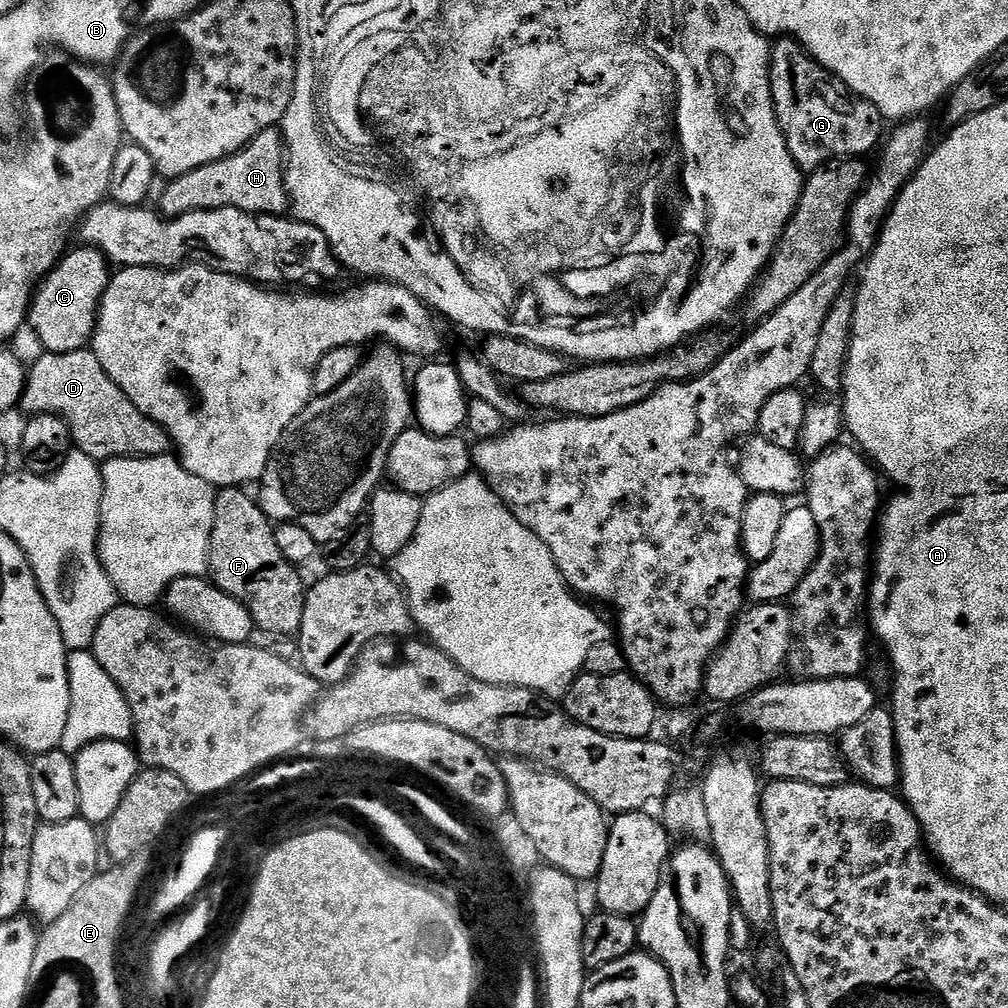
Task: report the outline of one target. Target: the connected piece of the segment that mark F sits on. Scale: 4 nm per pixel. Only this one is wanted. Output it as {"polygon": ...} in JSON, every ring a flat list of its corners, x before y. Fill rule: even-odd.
{"polygon":[[243,487,217,491,207,575,218,590,230,594,250,610,253,625,259,631,269,632,274,638,295,637,302,626,306,583,300,577,301,569,282,558,278,542,274,542,273,521,244,492,247,491]]}

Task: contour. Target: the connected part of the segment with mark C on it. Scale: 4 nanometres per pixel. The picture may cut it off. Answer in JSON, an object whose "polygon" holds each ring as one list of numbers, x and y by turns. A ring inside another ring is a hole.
{"polygon":[[76,246,71,252,72,249,61,256,60,263,52,269,52,273,40,281,40,287,32,298,32,307,28,309,27,323,30,328,32,324,44,352,78,352,91,341,96,330,96,313,100,311,100,300,110,279,109,262,99,250]]}

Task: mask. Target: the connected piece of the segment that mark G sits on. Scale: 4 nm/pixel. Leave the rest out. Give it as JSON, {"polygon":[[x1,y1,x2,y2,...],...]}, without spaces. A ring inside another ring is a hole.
{"polygon":[[780,38,771,45,768,77,778,126,786,138,786,146,790,150,794,162,805,173,813,172,814,169,820,168,831,160,867,157,867,152,872,147,873,151,881,143,886,132,886,121,883,114,868,100,855,96,833,72,826,70,814,57,809,56,796,40]]}

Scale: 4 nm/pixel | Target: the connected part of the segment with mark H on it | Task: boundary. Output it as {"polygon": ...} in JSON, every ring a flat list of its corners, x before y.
{"polygon":[[267,128,233,156,210,162,210,166,198,166,198,170,190,170,190,174,169,179,160,196,159,215,171,218,198,210,237,208,251,212,257,218,280,216,290,208,288,187,284,185,285,167,286,149,281,129]]}

